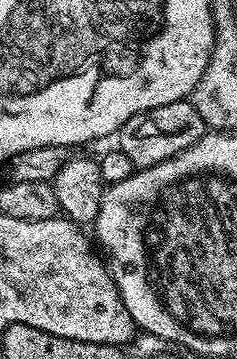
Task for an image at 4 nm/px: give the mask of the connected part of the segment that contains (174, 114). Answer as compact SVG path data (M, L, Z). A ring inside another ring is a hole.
M187 99L164 103L164 107L132 115L132 119L125 121L118 129L116 145L124 151L124 155L128 155L128 159L132 159L138 169L147 169L192 147L201 137L206 136L207 132L204 119L200 119L200 111L196 111L193 100Z

